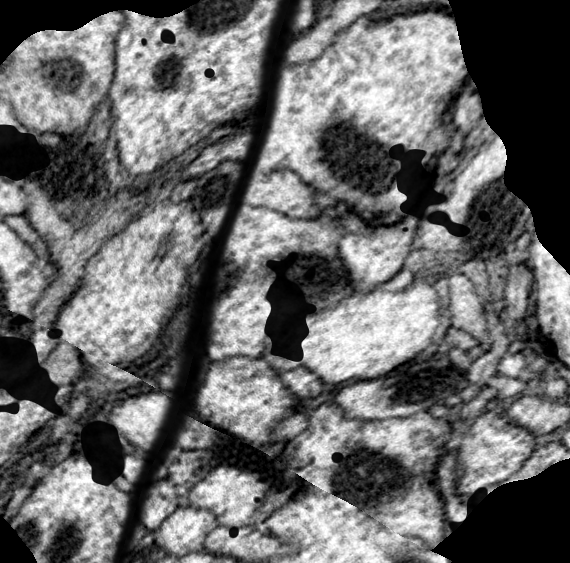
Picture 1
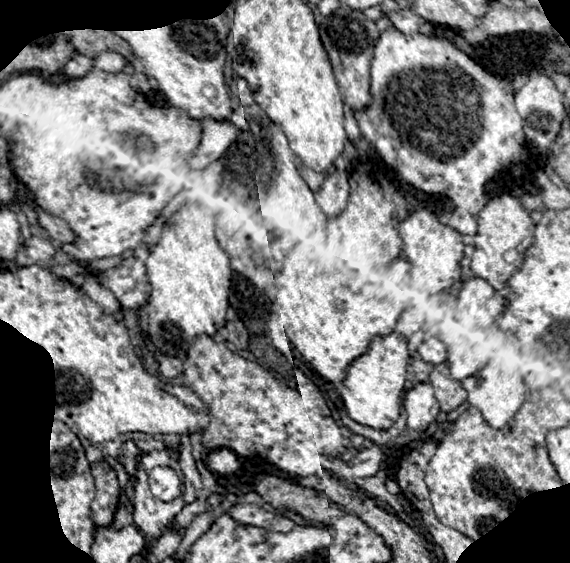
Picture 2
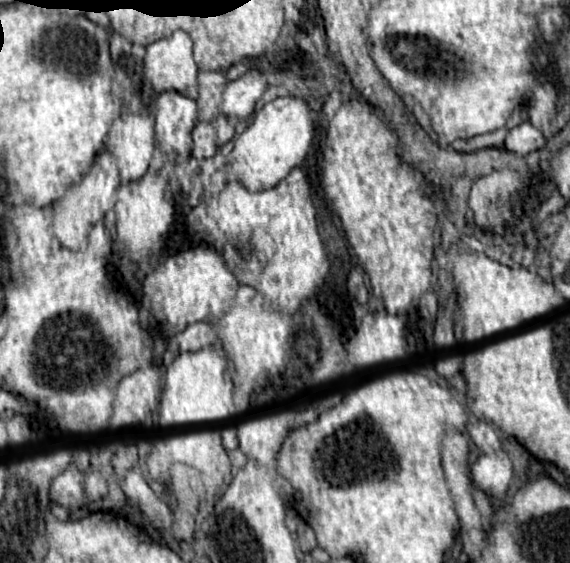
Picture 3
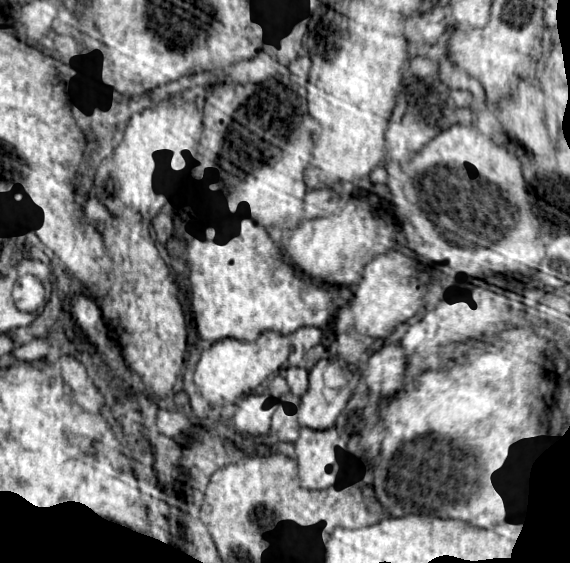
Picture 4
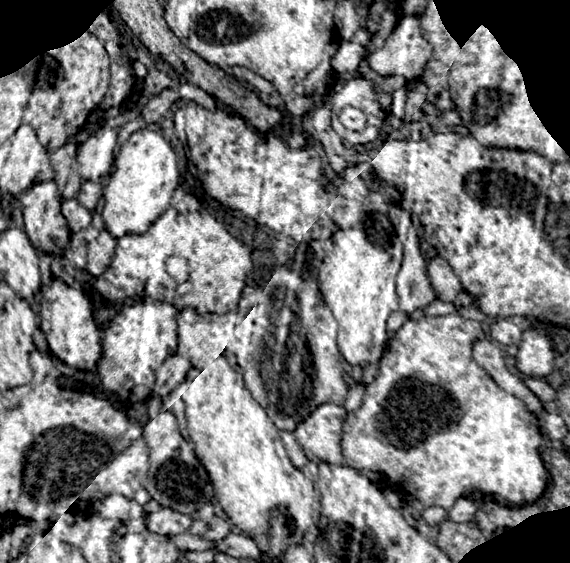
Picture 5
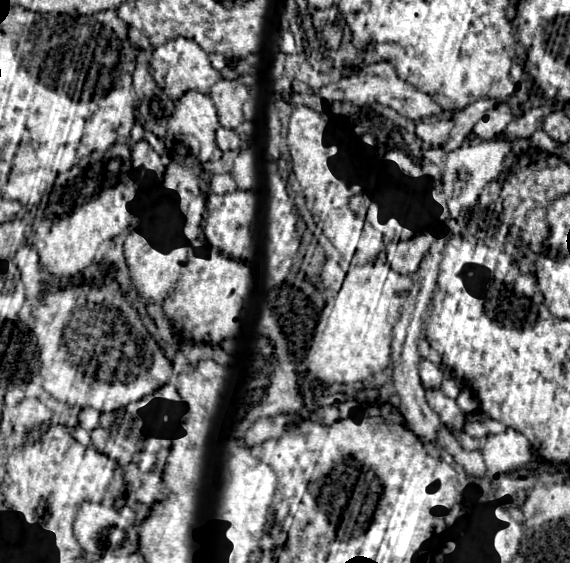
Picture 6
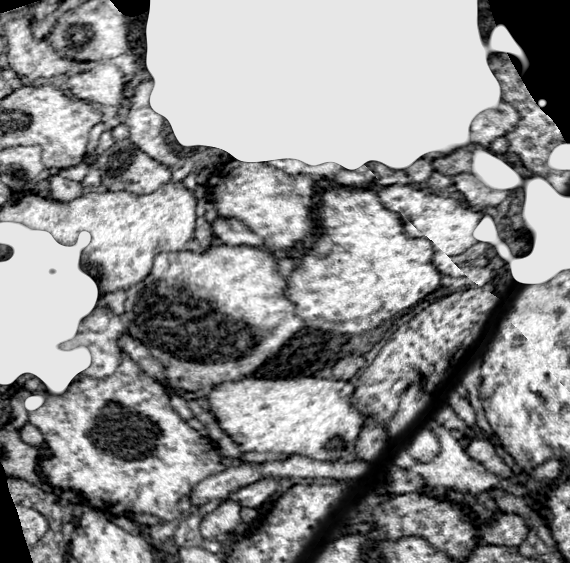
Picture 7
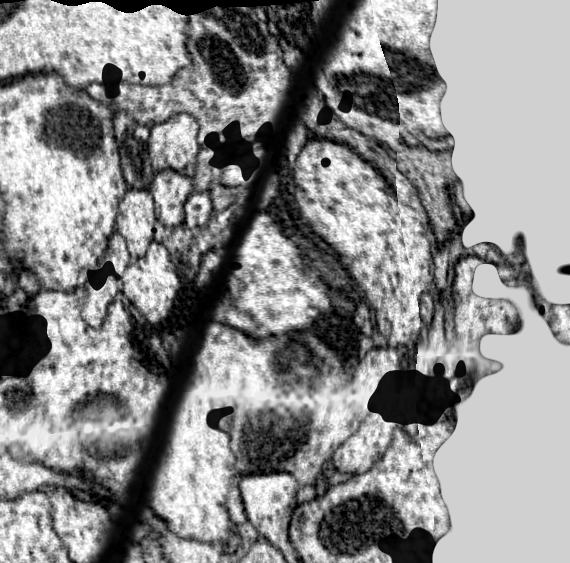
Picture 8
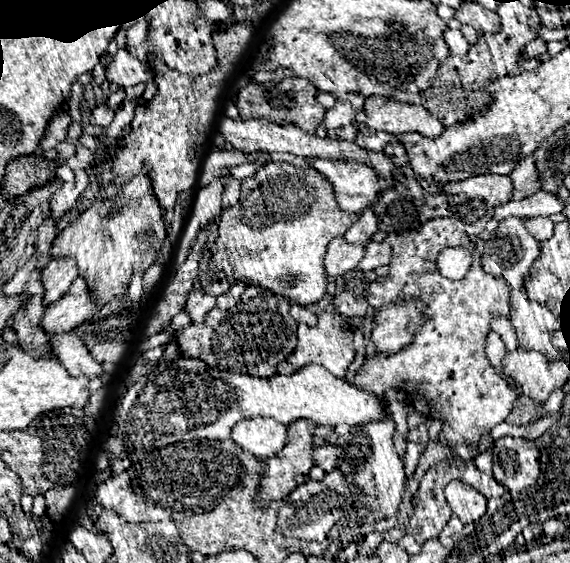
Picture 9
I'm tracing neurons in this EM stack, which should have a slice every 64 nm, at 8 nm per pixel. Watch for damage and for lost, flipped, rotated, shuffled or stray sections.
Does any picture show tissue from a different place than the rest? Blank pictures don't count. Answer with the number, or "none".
9

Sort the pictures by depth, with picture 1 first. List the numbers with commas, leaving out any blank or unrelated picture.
1, 8, 3, 5, 2, 4, 7, 6

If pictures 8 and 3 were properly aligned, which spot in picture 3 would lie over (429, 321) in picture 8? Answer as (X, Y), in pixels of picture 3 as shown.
(433, 323)

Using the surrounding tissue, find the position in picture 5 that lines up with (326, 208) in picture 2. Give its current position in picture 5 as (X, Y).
(180, 357)

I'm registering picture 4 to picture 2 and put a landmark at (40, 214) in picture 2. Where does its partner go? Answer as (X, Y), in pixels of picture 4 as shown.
(87, 13)

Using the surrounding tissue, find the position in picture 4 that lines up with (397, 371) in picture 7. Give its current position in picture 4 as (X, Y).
(137, 267)

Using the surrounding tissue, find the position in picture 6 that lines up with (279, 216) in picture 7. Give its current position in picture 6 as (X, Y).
(229, 279)

